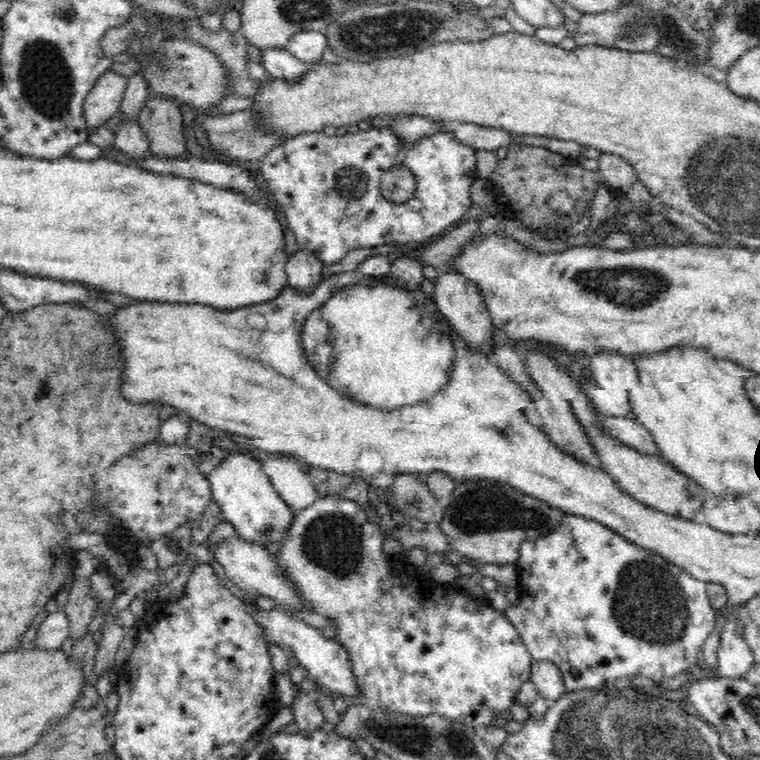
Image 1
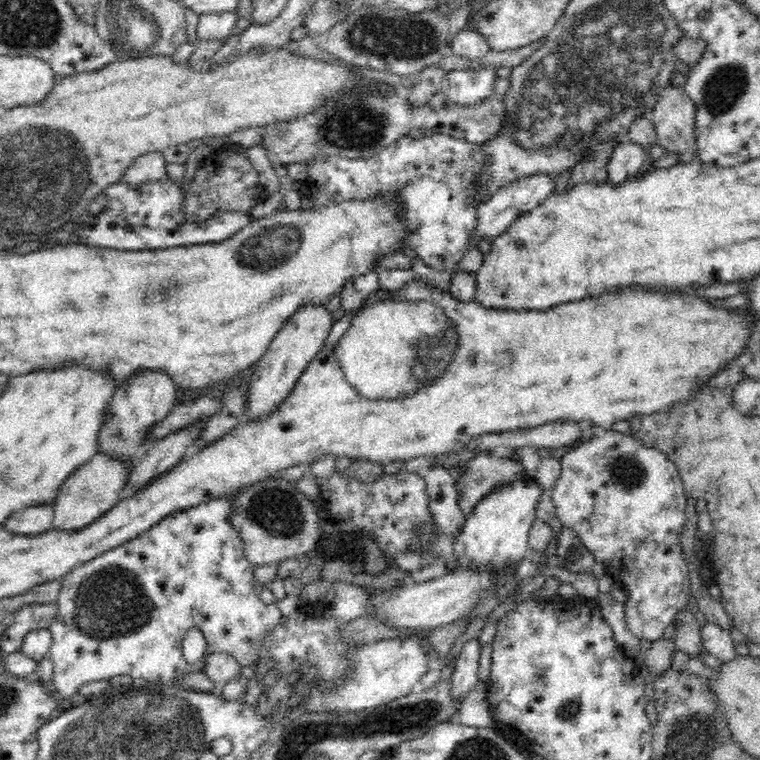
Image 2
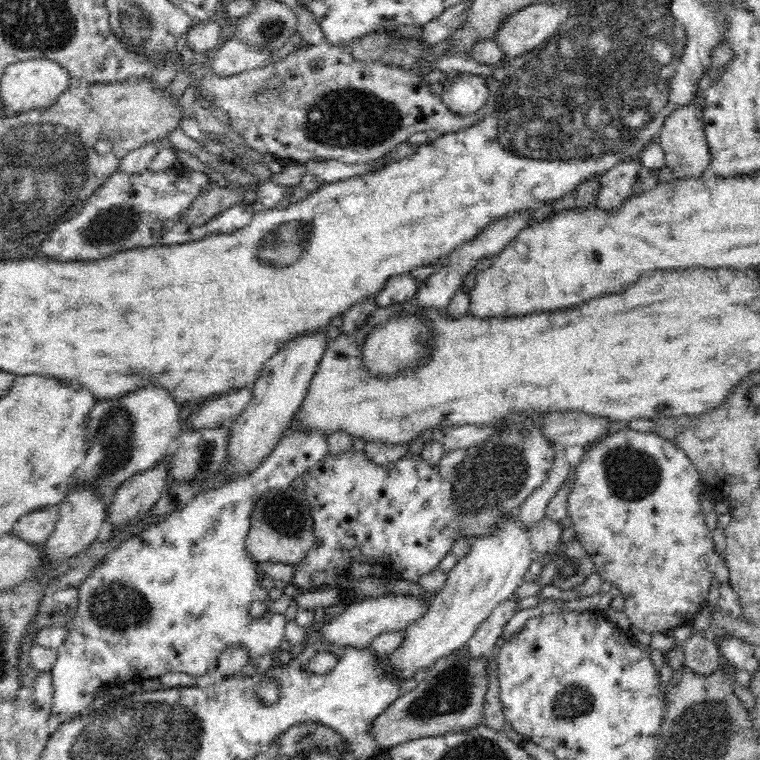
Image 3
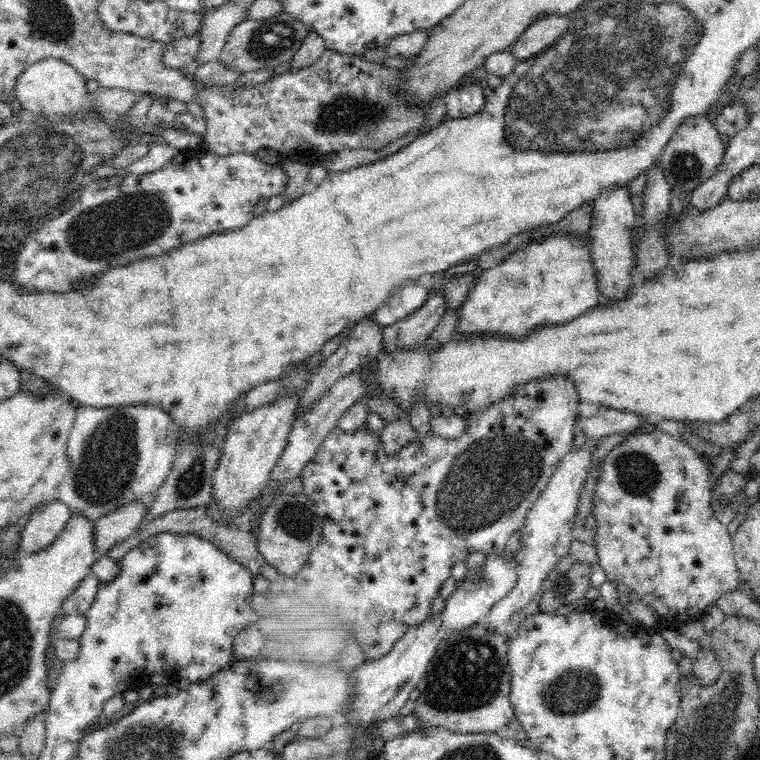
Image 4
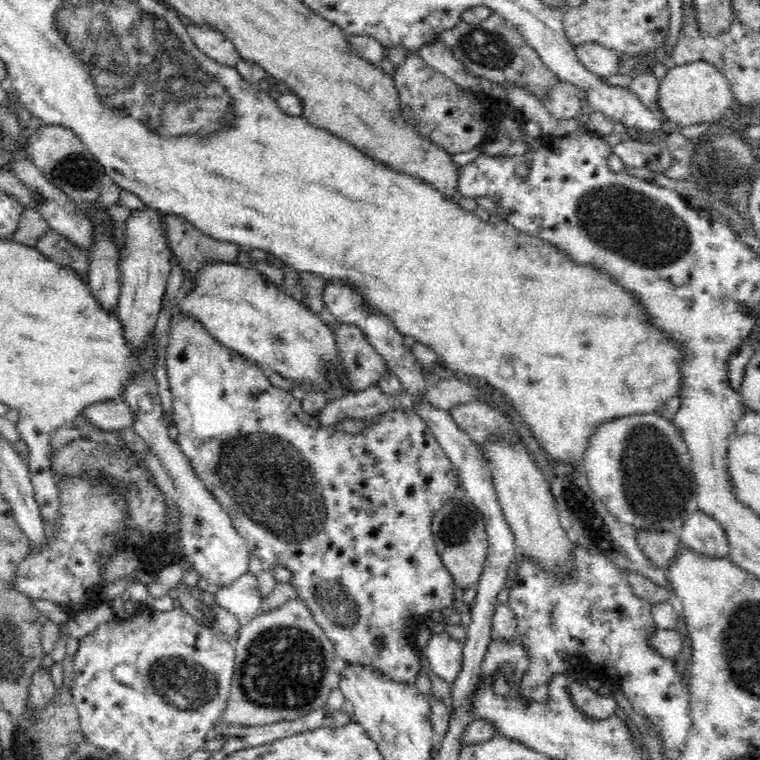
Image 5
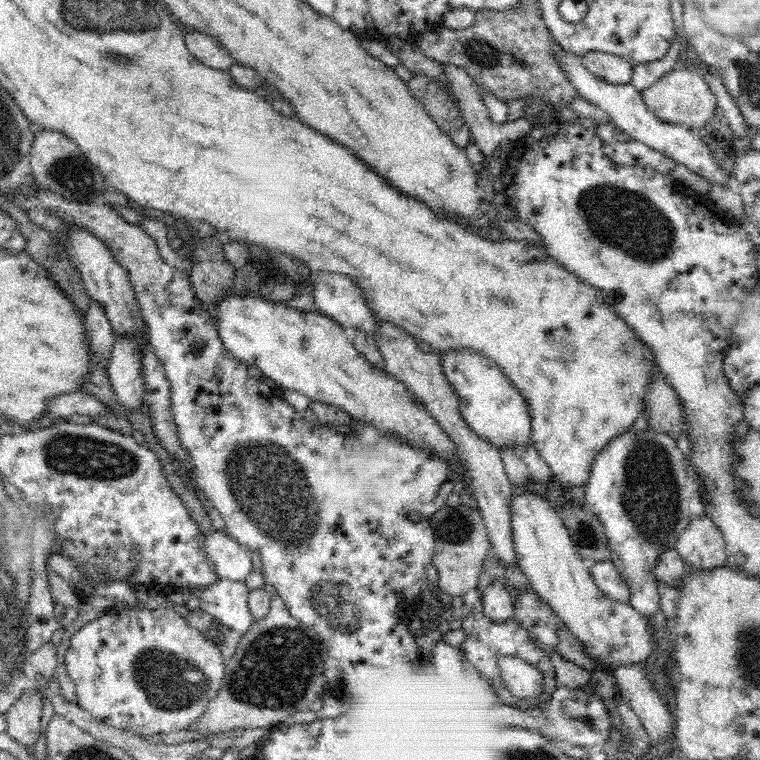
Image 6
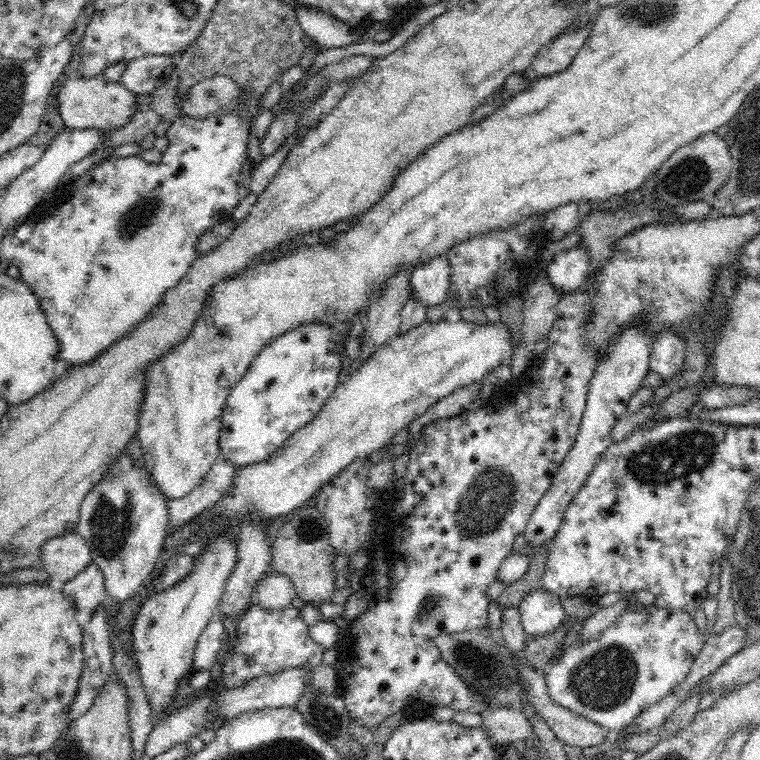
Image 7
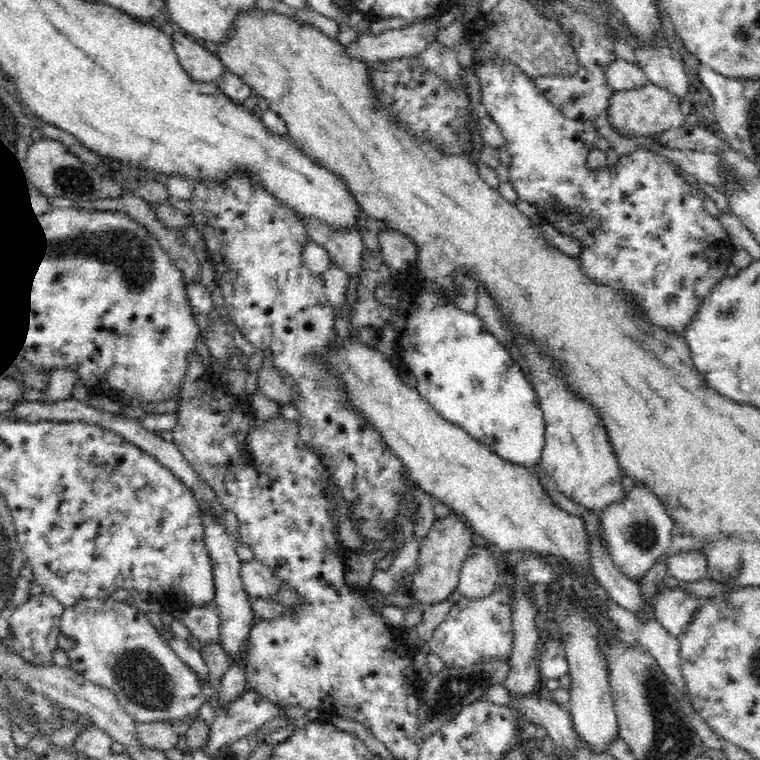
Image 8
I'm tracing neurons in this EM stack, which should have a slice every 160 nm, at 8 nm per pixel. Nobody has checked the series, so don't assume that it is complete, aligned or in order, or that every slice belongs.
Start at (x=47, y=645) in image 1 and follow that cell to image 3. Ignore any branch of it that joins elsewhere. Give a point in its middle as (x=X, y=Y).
(x=740, y=654)

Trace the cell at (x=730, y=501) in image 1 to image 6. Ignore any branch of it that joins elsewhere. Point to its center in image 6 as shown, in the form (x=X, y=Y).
(x=701, y=545)

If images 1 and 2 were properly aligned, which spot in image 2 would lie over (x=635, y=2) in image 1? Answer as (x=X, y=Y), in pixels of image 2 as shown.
(x=131, y=3)

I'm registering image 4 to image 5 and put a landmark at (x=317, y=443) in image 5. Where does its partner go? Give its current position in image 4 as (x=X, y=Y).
(x=442, y=443)

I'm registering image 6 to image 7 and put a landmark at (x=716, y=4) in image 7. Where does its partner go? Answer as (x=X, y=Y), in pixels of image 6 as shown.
(x=43, y=4)

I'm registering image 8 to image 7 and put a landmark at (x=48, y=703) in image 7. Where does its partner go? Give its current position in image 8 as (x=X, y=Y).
(x=711, y=703)

